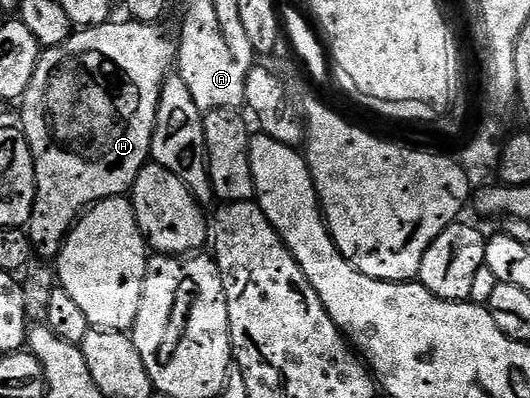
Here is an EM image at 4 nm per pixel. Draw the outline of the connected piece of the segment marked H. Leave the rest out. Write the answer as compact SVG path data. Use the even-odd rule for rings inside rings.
M123 19L124 21L109 20L103 25L89 25L73 32L72 36L53 49L44 49L40 55L40 62L34 71L34 79L30 79L30 87L24 92L20 109L20 121L22 132L34 159L34 171L36 172L36 198L32 214L26 226L28 239L32 243L32 248L41 258L55 259L60 255L60 248L64 246L64 240L68 237L73 225L80 220L82 214L97 205L100 201L105 201L111 197L123 197L131 190L132 184L138 179L138 175L149 164L152 151L152 136L156 126L156 116L158 115L158 103L160 102L160 92L164 87L164 81L170 75L168 69L177 64L178 49L168 37L160 30L159 24L141 25L139 21Z

